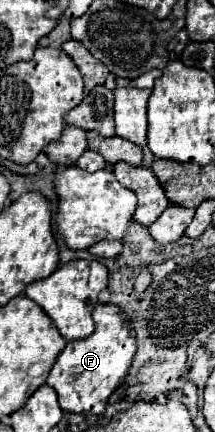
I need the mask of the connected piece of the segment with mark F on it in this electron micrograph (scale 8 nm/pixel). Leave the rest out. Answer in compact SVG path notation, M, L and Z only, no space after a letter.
M97 304L93 320L95 332L85 340L67 342L47 376L47 384L57 392L59 406L65 412L103 414L109 396L123 384L137 352L137 340L131 336L131 322L117 306Z

